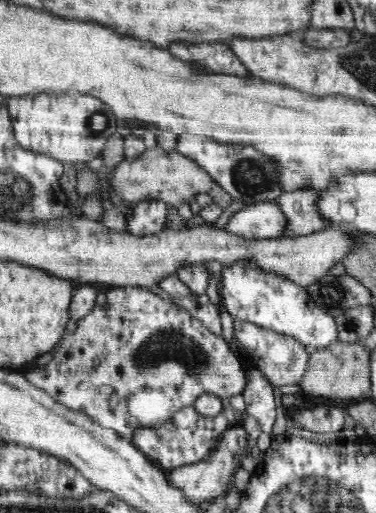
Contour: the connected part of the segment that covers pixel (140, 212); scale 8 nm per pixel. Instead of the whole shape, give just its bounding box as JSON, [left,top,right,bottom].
[126,199,168,236]

